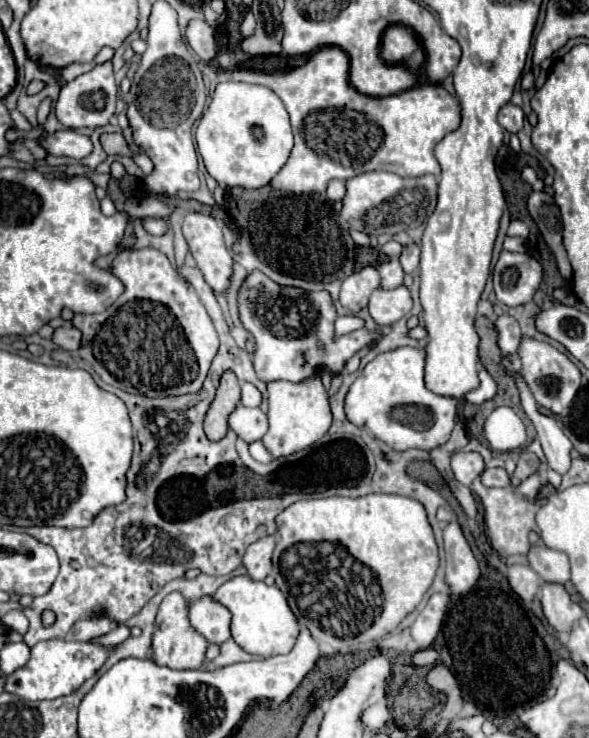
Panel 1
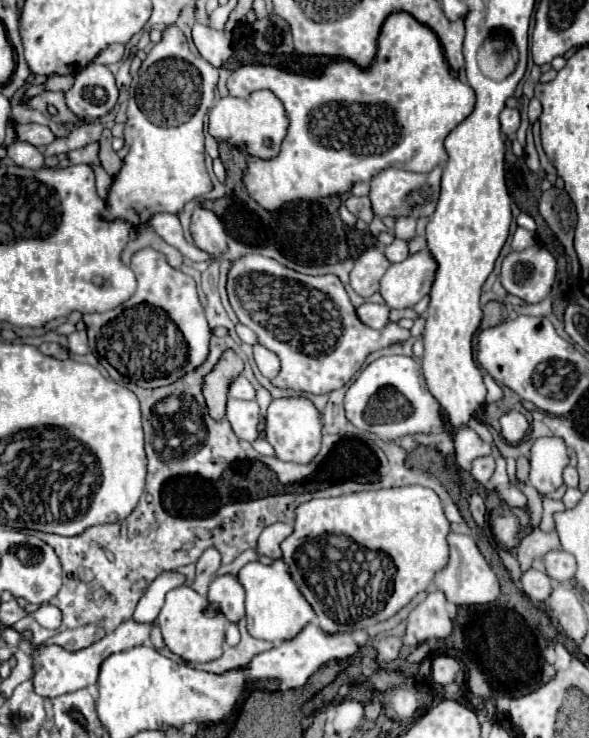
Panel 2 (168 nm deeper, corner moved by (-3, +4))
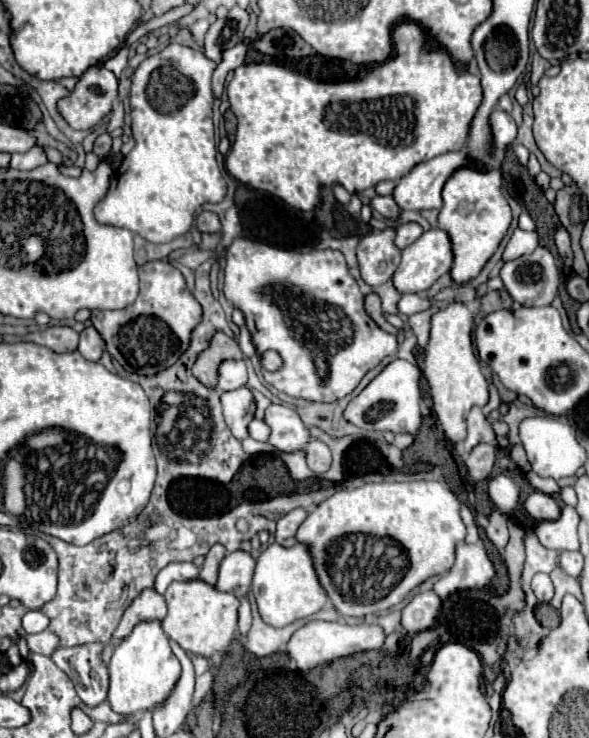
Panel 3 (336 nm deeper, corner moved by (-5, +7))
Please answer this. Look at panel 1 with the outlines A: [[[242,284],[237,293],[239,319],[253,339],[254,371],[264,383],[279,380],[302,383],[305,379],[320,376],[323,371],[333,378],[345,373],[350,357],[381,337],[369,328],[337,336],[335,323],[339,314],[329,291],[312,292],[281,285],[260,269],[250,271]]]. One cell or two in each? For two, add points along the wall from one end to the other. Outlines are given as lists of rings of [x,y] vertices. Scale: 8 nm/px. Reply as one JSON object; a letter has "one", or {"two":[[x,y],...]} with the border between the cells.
{"A":"one"}

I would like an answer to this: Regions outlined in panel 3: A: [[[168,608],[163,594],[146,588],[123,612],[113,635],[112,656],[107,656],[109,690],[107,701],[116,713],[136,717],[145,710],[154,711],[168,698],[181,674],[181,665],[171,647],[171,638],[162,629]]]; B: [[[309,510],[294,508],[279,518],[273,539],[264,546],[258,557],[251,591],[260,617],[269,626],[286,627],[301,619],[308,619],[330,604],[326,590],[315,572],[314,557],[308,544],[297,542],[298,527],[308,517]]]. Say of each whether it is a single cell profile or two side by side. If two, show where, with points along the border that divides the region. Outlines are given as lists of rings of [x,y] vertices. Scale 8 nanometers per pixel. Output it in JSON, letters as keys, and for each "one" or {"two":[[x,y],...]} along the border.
{"A":{"two":[[161,621],[159,619],[144,619],[114,644]]},"B":{"two":[[272,539],[286,546],[297,542]]}}

